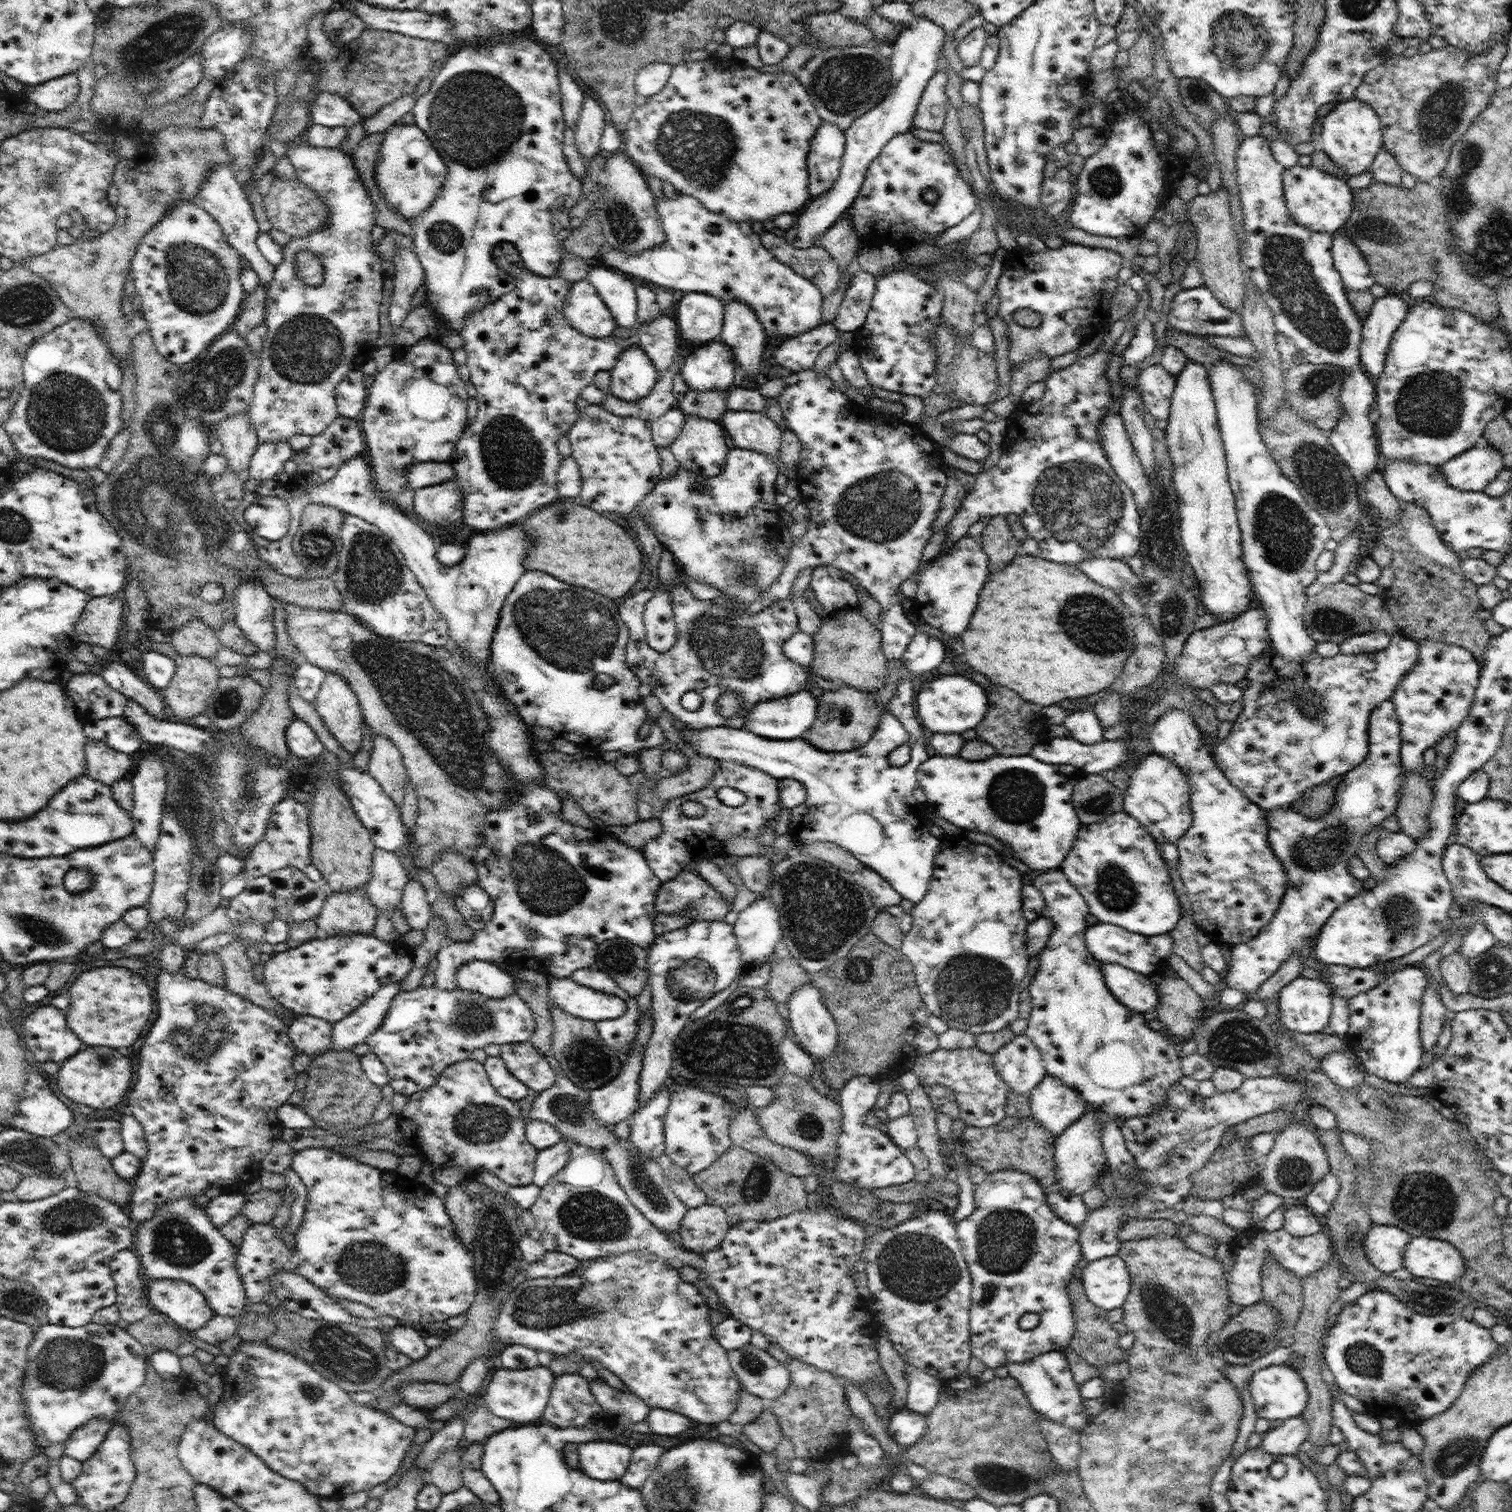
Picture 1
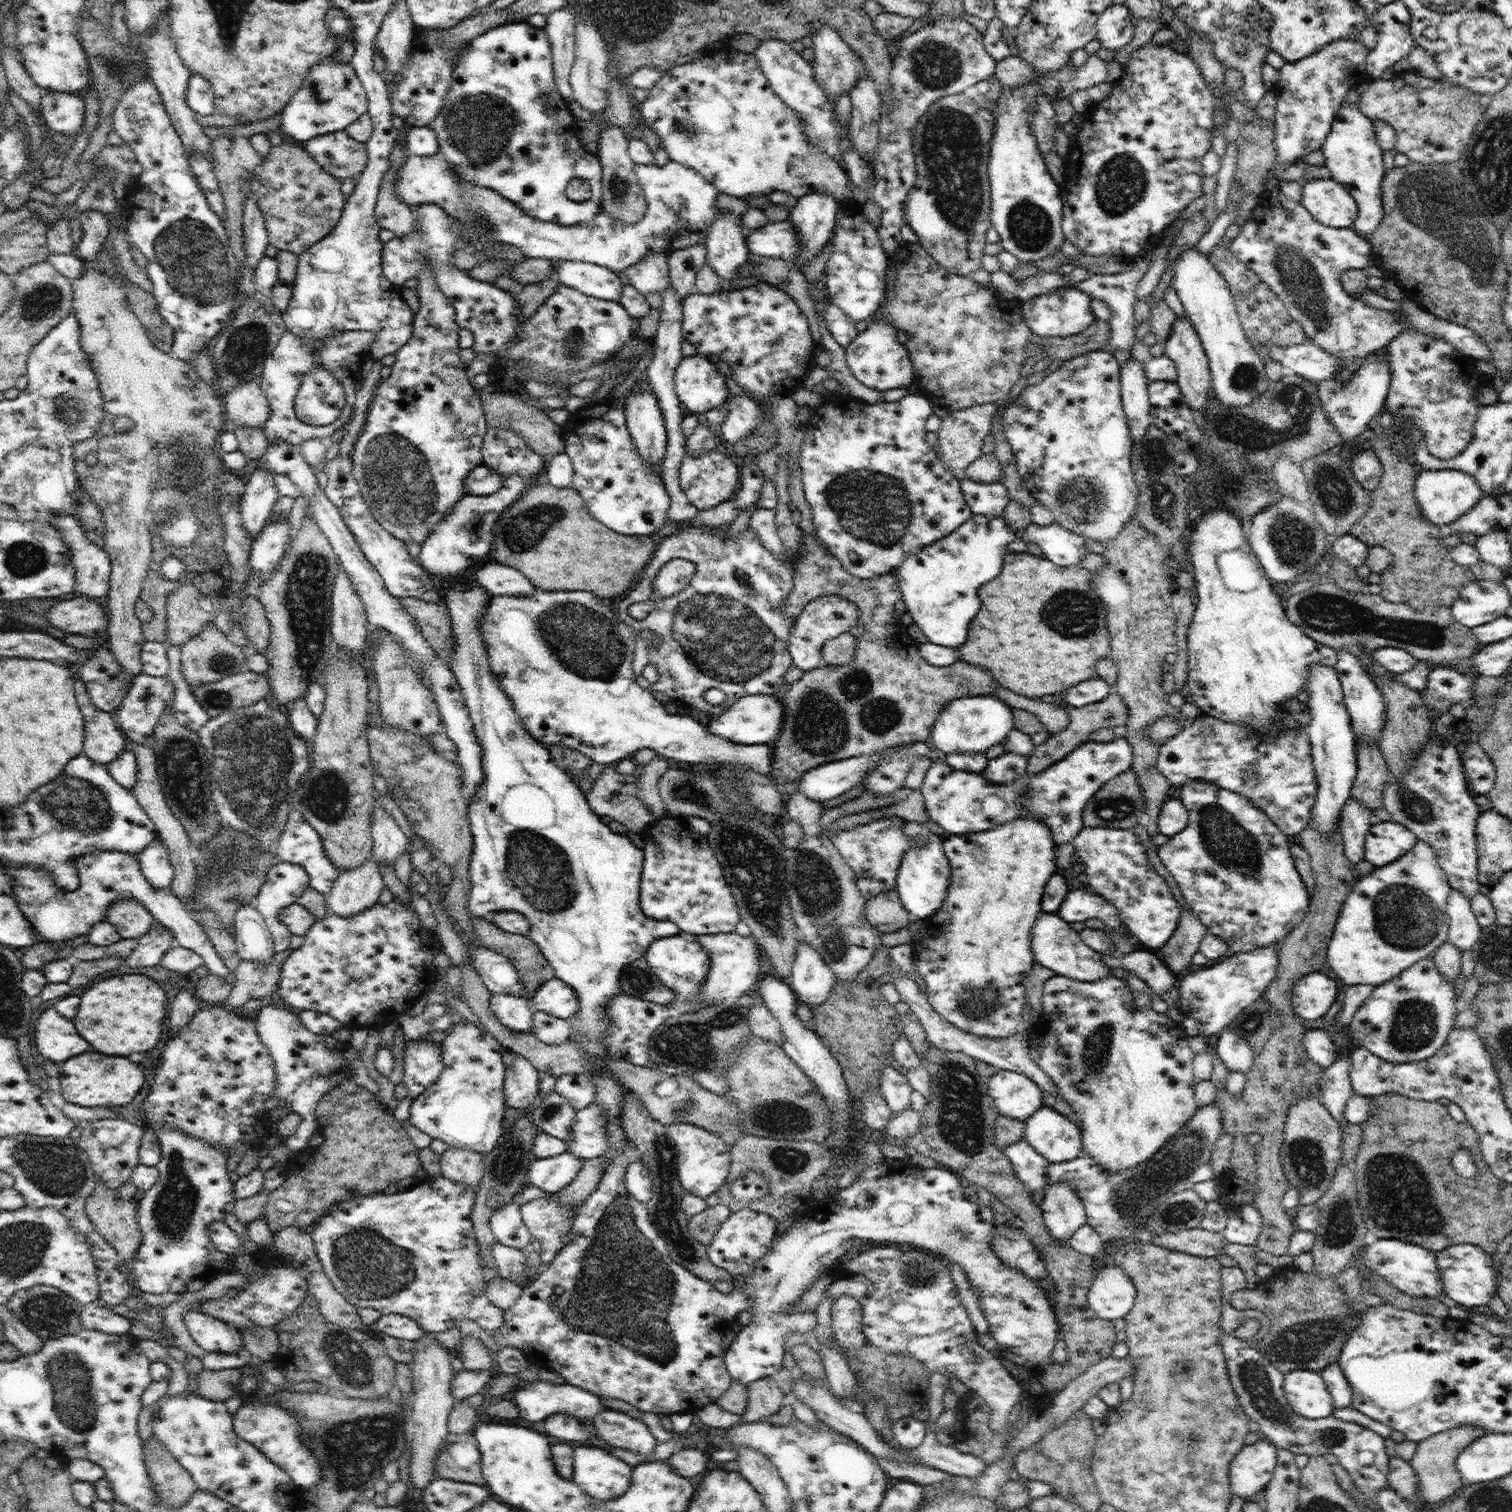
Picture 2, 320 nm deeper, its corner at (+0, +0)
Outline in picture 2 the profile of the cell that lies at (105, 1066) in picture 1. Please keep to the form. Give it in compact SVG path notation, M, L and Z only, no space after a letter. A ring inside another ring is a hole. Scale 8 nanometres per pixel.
M84 1052L64 1062L62 1096L80 1106L121 1107L130 1104L144 1084L144 1072L138 1064L122 1056L104 1056L100 1052Z

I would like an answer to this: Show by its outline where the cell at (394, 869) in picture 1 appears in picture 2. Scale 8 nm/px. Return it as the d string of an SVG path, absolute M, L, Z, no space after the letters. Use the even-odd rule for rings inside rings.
M376 800L370 828L373 838L372 859L378 864L394 865L394 861L398 860L410 846L410 839Z

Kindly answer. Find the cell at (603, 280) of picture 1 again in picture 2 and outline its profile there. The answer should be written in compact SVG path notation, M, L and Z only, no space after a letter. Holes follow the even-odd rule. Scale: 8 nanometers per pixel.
M574 260L556 266L555 275L565 286L601 300L619 302L622 298L623 279L604 266Z

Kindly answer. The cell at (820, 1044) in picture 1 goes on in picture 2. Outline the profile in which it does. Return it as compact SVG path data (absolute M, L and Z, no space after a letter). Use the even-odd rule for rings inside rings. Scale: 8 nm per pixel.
M800 939L792 972L787 983L799 1003L819 1007L836 985L835 972L824 962L819 952Z

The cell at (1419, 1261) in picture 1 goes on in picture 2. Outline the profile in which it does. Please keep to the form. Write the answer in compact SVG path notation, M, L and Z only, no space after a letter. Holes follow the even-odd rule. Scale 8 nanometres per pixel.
M1455 1244L1436 1253L1436 1266L1443 1282L1444 1292L1457 1302L1458 1307L1463 1305L1468 1310L1477 1306L1487 1306L1498 1289L1492 1256L1474 1245Z

